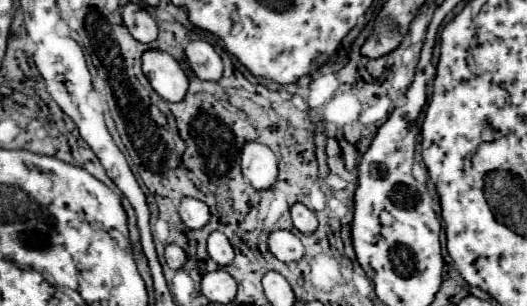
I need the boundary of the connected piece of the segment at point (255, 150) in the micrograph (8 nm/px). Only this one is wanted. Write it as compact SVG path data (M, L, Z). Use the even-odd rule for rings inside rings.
M245 141L241 151L241 171L255 189L267 189L277 179L277 157L267 145Z

